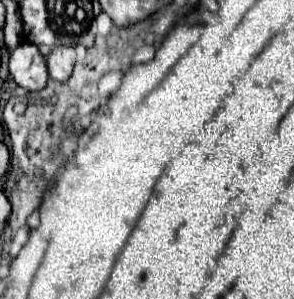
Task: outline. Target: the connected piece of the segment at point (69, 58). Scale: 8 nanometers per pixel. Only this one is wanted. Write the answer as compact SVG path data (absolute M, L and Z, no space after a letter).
M58 47L50 53L50 57L46 61L48 61L50 77L60 83L66 83L76 65L76 51L72 47Z

